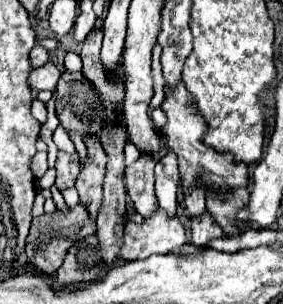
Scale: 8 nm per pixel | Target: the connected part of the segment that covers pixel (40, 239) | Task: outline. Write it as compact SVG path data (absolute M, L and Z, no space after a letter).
M78 203L76 207L70 207L68 213L62 211L54 211L54 213L42 213L40 217L32 219L32 227L30 227L30 235L26 239L26 257L28 263L32 263L36 269L54 275L56 269L62 265L64 261L64 253L68 247L72 247L74 241L84 239L88 235L96 233L96 223L90 219L90 213L86 209L84 203Z

